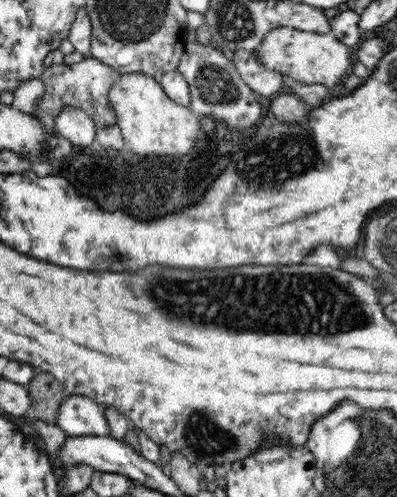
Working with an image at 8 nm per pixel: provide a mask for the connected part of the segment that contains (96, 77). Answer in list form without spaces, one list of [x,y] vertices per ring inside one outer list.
[[[92,57],[83,58],[80,62],[71,65],[58,64],[46,68],[41,75],[42,81],[46,84],[46,93],[44,93],[44,99],[38,103],[37,115],[34,117],[44,124],[44,128],[48,132],[54,134],[54,117],[60,113],[59,111],[64,107],[64,104],[68,103],[68,106],[85,111],[90,120],[95,123],[96,131],[114,125],[117,123],[117,116],[108,93],[120,77],[122,77],[122,73],[118,70],[106,65],[98,58]]]

